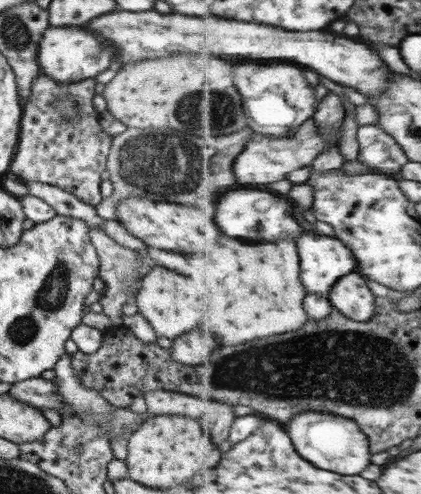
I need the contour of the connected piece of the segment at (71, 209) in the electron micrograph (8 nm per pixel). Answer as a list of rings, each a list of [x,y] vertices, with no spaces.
[[[18,180],[18,182],[23,183],[27,187],[29,196],[43,200],[56,215],[76,218],[90,224],[90,226],[94,225],[94,223],[100,223],[103,226],[103,218],[98,221],[93,207],[79,201],[66,190],[38,181]]]

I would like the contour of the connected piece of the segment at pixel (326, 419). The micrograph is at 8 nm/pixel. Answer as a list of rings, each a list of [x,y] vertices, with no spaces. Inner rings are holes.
[[[319,411],[302,412],[300,415],[293,415],[293,418],[285,423],[285,429],[292,437],[293,444],[296,445],[297,452],[305,460],[312,461],[317,468],[330,469],[333,472],[345,474],[361,474],[372,460],[372,451],[369,437],[364,433],[357,421],[333,413],[324,413]]]

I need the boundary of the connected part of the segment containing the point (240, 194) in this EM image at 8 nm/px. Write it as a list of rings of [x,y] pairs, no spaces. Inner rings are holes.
[[[235,190],[225,194],[219,202],[217,202],[217,226],[223,230],[223,234],[233,236],[233,238],[245,238],[245,240],[265,240],[265,242],[273,242],[285,236],[293,236],[299,238],[303,232],[301,224],[293,218],[298,214],[293,214],[293,208],[289,202],[285,202],[286,198],[279,198],[271,192],[263,192],[263,190]]]

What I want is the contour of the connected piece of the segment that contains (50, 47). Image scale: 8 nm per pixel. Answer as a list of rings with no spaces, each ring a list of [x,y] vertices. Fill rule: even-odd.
[[[75,26],[47,27],[38,42],[36,54],[41,75],[61,84],[94,78],[109,68],[113,56],[109,56],[109,42],[89,32],[88,28]]]

